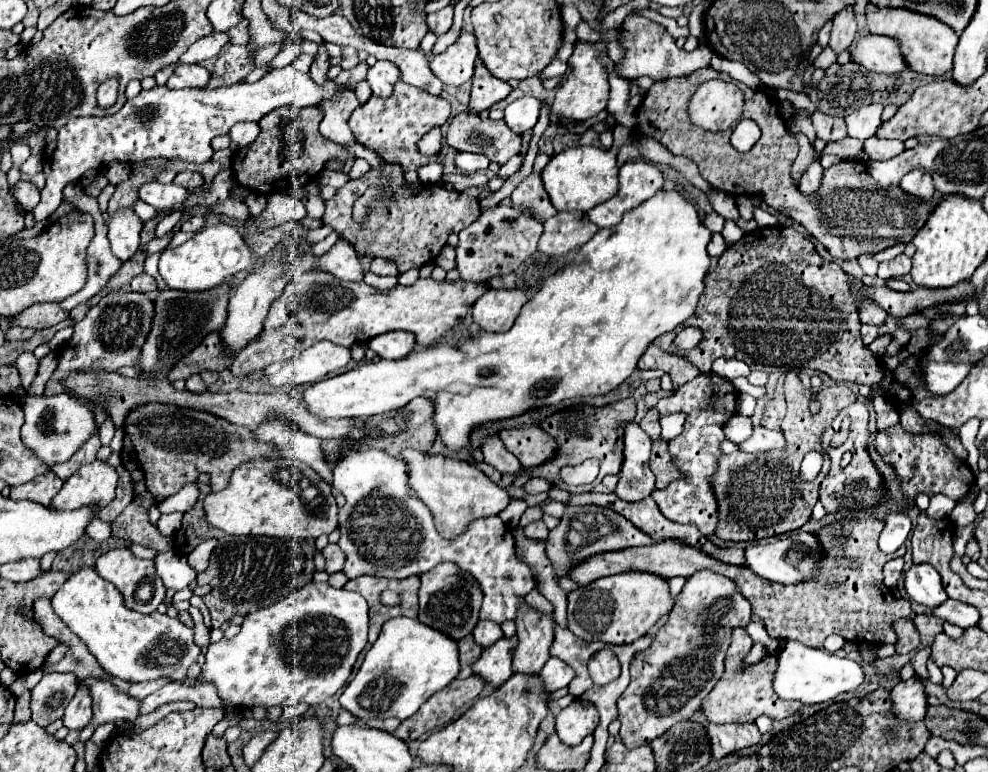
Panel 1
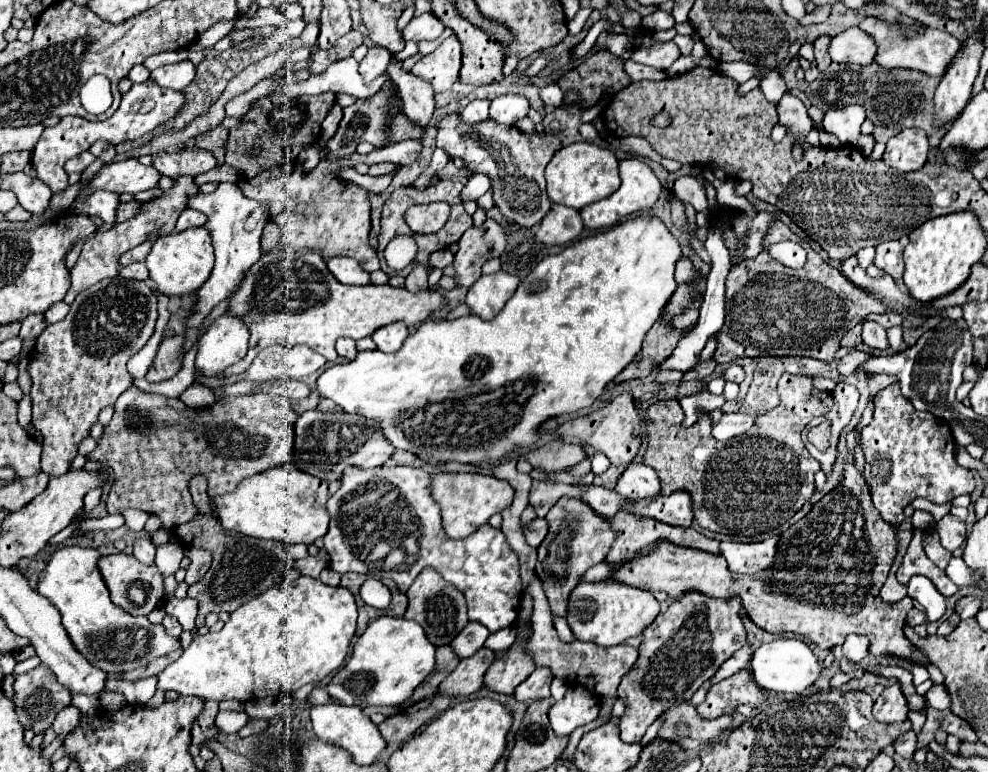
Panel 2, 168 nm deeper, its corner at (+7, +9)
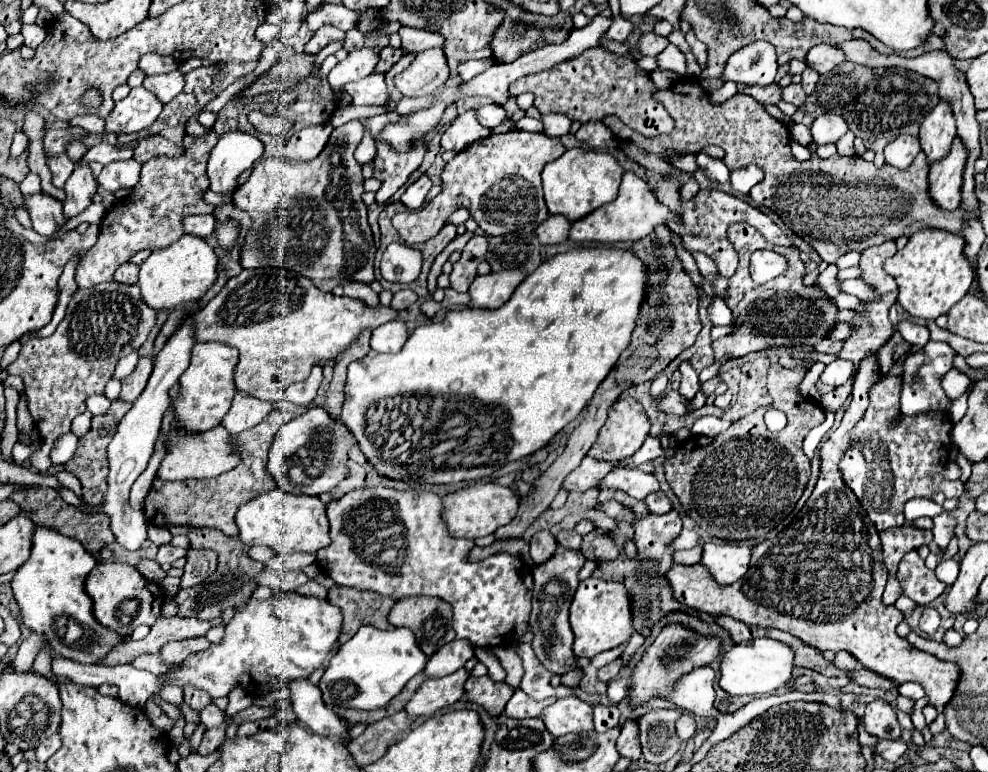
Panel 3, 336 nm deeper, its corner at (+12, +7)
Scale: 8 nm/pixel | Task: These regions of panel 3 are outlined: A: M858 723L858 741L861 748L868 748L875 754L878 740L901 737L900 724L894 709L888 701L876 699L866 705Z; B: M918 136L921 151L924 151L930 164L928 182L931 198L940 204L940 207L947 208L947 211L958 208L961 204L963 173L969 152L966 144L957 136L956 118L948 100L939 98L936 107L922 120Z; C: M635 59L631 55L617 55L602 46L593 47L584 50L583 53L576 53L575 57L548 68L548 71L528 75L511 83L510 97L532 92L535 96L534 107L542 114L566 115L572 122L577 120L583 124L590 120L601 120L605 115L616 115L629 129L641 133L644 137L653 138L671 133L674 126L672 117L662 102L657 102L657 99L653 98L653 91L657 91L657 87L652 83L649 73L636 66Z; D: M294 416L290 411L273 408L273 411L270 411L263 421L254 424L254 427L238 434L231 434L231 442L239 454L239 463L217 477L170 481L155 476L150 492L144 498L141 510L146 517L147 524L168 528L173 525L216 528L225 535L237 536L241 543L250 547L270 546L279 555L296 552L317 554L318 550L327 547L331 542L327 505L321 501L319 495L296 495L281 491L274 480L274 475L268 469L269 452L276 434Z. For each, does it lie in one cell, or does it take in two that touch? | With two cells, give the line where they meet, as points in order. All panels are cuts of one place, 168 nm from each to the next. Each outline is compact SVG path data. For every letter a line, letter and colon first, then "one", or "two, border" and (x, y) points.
A: two, border (861, 721), (863, 727), (879, 739)
B: two, border (956, 135), (947, 153), (930, 164)
C: one
D: two, border (276, 486), (270, 490), (256, 493), (237, 507), (233, 516), (237, 535)

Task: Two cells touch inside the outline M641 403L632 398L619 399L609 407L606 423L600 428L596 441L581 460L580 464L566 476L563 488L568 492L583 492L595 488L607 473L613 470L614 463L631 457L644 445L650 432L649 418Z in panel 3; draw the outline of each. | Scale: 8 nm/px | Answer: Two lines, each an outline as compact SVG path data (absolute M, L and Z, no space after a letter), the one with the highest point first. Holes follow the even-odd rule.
M618 398L609 407L606 423L600 428L588 456L615 463L636 454L650 432L646 415L641 403L632 398Z
M583 457L580 464L566 476L563 488L568 492L583 492L595 488L607 473L613 470L614 463L599 461L589 457Z

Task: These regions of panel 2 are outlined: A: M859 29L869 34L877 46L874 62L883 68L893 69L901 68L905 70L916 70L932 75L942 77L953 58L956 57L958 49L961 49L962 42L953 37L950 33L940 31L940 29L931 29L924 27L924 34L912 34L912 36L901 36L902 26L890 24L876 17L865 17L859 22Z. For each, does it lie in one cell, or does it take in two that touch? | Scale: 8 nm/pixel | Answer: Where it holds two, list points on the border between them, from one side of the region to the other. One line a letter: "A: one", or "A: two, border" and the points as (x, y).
A: one

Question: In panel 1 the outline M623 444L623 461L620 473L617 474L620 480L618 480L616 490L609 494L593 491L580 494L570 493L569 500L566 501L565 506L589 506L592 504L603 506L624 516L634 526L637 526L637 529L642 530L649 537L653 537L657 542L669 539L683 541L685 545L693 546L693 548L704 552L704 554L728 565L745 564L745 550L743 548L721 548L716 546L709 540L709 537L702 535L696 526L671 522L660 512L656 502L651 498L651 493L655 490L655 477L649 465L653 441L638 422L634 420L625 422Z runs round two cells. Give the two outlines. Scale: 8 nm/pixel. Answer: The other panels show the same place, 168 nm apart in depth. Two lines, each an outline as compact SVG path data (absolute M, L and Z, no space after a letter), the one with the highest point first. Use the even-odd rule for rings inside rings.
M625 422L623 461L618 486L613 492L625 502L638 502L651 496L655 477L649 465L653 441L638 422Z
M583 492L580 494L570 493L569 500L566 501L565 506L589 506L594 504L595 506L603 506L604 508L609 508L617 512L621 516L624 516L629 522L632 522L637 529L642 530L642 532L653 537L657 542L665 540L678 540L683 541L685 545L693 546L697 550L704 552L704 554L720 560L728 565L743 565L745 564L745 550L743 548L727 547L721 548L713 544L709 537L702 535L700 530L694 525L685 525L676 522L671 522L660 512L656 502L651 496L648 496L638 502L625 502L624 500L618 498L614 493L600 493L600 492Z

